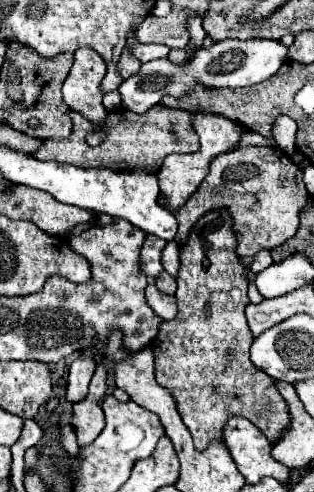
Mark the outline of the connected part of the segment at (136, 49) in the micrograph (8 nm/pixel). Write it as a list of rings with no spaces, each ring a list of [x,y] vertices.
[[[131,27],[129,35],[127,35],[127,41],[125,41],[125,47],[127,47],[127,51],[129,51],[133,57],[137,57],[141,63],[147,63],[147,61],[161,59],[161,57],[167,57],[167,55],[169,55],[171,49],[169,49],[167,45],[153,45],[153,43],[143,45],[143,43],[137,43],[137,41],[135,41],[135,31],[137,31],[137,27]]]

